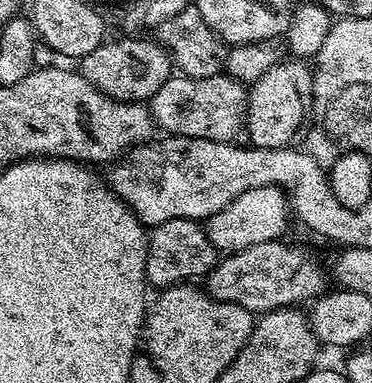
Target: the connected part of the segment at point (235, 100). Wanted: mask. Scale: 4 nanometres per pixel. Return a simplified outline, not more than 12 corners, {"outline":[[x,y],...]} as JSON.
{"outline":[[172,75],[148,102],[158,130],[232,142],[247,89]]}

